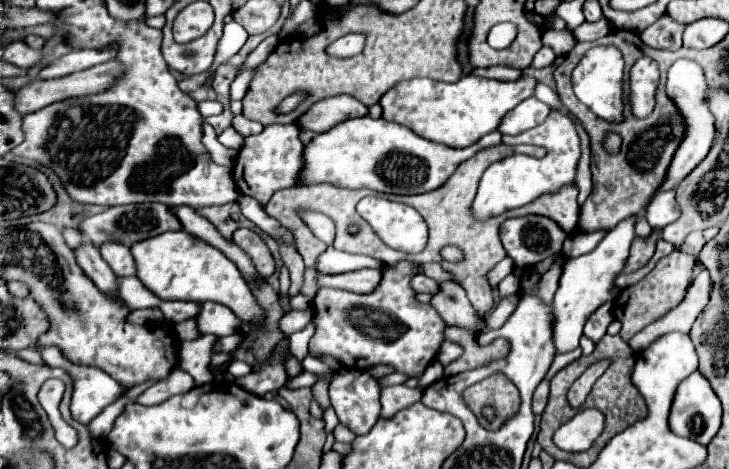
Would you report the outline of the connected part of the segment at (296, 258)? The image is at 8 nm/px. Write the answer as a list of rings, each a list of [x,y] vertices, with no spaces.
[[[277,240],[277,246],[279,246],[279,254],[281,254],[283,264],[285,264],[287,270],[291,272],[291,285],[288,290],[288,296],[291,298],[295,296],[295,294],[299,294],[299,288],[301,288],[301,282],[303,282],[305,264],[303,264],[303,258],[297,254],[297,250],[295,250],[293,244]]]

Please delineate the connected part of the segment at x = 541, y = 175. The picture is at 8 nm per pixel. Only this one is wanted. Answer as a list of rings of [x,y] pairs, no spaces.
[[[551,112],[547,120],[527,132],[521,132],[517,136],[503,136],[503,140],[527,140],[527,144],[539,144],[547,150],[543,158],[531,158],[525,154],[513,154],[509,158],[503,158],[499,162],[493,162],[479,180],[477,196],[471,204],[473,216],[477,220],[487,220],[491,216],[503,214],[505,210],[511,210],[515,206],[523,206],[533,202],[537,196],[545,192],[555,192],[563,184],[569,184],[575,180],[575,168],[579,160],[579,136],[575,132],[575,126],[571,120],[567,120],[561,112]]]

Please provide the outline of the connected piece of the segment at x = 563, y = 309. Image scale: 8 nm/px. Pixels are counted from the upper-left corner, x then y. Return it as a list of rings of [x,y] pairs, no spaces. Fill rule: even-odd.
[[[633,218],[621,220],[601,242],[599,246],[583,254],[579,258],[567,258],[563,276],[559,280],[559,290],[555,292],[555,300],[551,304],[553,308],[553,344],[555,344],[555,354],[563,354],[569,350],[575,350],[579,346],[579,338],[583,334],[583,326],[589,318],[591,312],[595,312],[601,304],[609,302],[611,290],[613,290],[613,280],[615,276],[623,270],[623,264],[629,256],[629,246],[631,240],[635,238],[633,230]]]

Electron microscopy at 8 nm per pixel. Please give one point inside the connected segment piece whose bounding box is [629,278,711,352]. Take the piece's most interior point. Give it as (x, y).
(680, 319)

